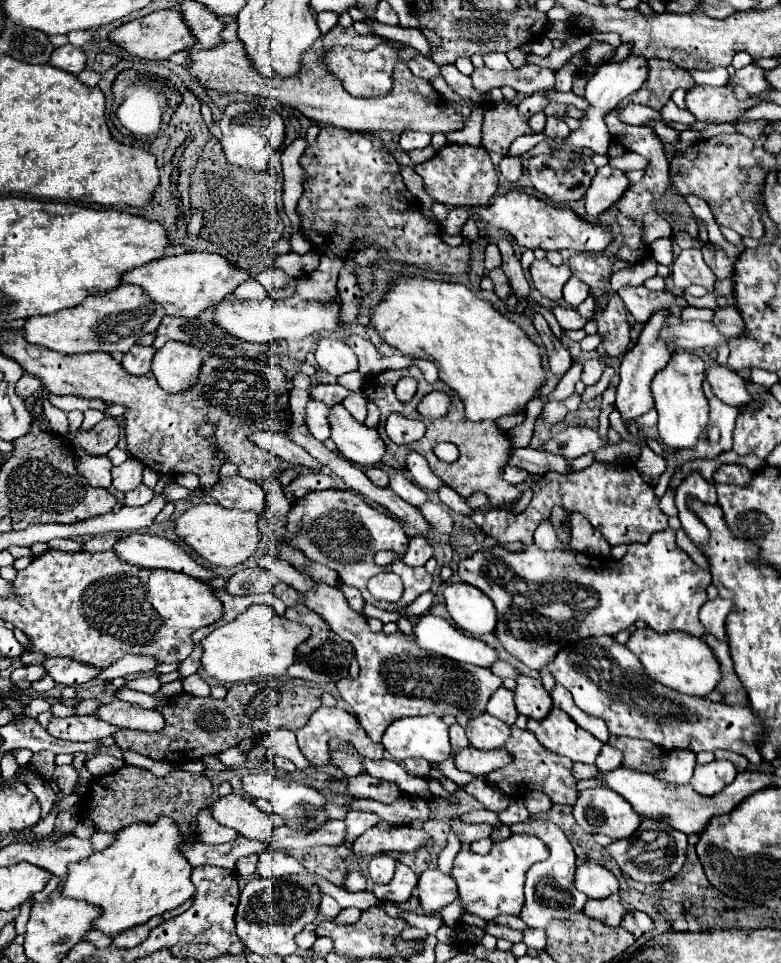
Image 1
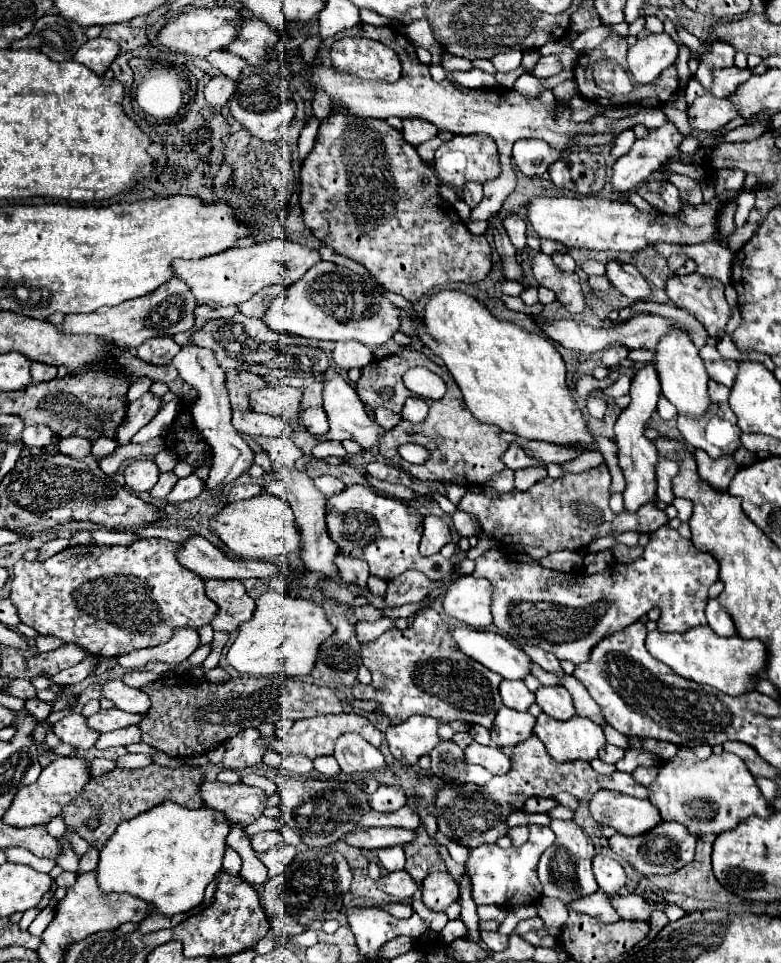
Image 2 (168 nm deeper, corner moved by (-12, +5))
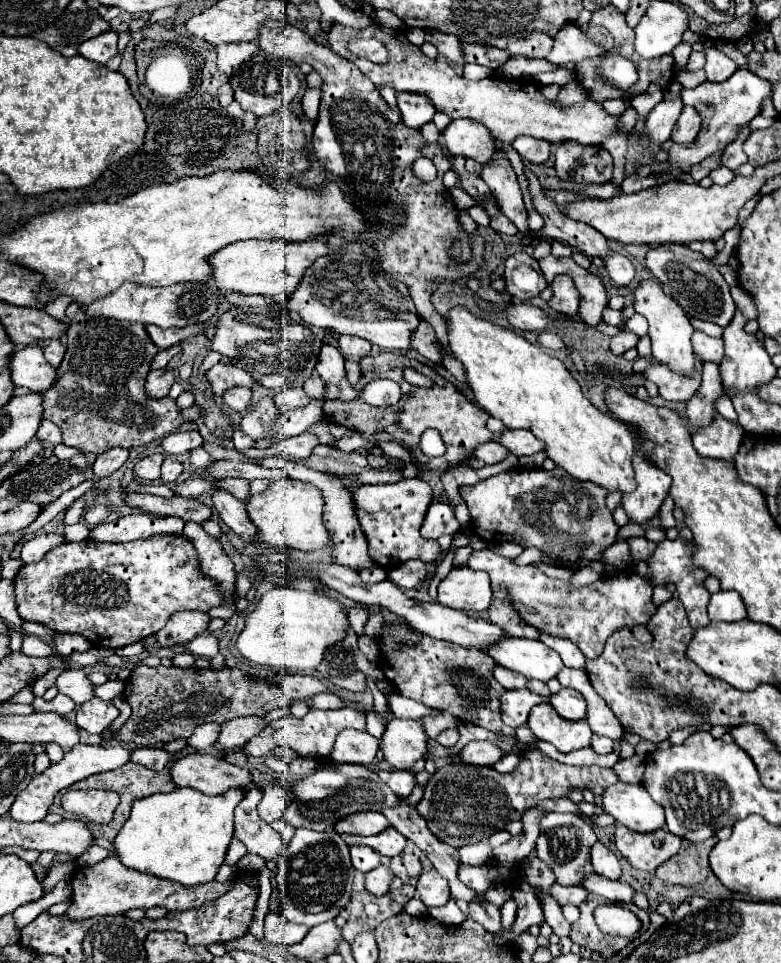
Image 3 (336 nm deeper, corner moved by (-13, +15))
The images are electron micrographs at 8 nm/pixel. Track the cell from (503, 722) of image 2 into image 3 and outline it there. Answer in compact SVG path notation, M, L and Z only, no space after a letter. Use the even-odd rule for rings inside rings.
M520 689L520 691L504 691L504 695L500 697L502 701L502 707L500 707L500 713L502 713L502 721L516 729L516 727L522 727L526 725L528 721L528 713L534 705L538 703L544 703L548 699L542 699L540 695L532 693L530 689Z

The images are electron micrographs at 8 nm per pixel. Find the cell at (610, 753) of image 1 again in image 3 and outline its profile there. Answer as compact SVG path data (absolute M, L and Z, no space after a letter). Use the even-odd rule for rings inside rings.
M594 735L592 737L592 749L596 753L612 753L612 747L614 747L614 741L612 739L602 737L602 735Z

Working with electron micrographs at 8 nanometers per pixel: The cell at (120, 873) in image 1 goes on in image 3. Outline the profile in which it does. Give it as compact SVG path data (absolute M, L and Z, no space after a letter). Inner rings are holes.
M176 787L172 793L156 793L138 799L114 839L116 855L124 867L134 871L168 879L188 889L206 885L214 879L224 861L234 835L234 809L242 799L244 791L240 789L210 797L182 787Z

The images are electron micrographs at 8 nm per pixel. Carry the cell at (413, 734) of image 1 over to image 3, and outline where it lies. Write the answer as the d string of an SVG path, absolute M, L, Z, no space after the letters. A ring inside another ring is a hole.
M390 719L380 741L380 749L396 769L410 769L428 753L428 737L422 719Z

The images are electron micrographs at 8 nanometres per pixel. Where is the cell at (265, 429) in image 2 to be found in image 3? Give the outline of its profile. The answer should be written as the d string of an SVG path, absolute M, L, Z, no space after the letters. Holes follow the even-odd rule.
M228 389L224 393L224 403L236 413L244 413L248 411L252 403L252 391L250 389Z

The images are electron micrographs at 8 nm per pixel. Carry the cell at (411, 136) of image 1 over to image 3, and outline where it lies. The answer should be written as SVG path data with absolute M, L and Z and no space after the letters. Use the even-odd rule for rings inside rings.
M398 93L398 109L402 113L402 121L406 127L420 129L430 123L434 117L434 105L424 97L414 97L414 93Z

